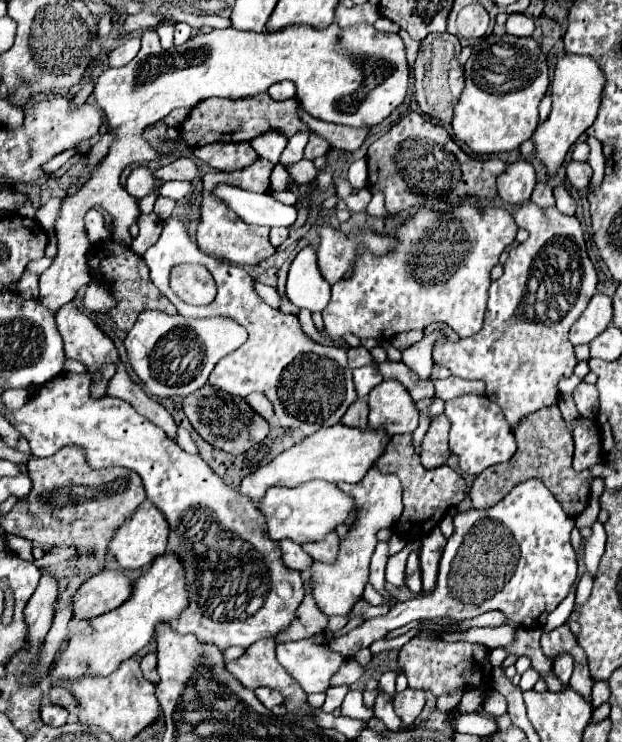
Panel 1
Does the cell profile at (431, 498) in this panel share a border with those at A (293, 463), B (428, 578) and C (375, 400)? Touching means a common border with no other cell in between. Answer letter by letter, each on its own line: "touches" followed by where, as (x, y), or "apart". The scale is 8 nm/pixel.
A: touches (383, 451)
B: touches (428, 532)
C: touches (399, 434)

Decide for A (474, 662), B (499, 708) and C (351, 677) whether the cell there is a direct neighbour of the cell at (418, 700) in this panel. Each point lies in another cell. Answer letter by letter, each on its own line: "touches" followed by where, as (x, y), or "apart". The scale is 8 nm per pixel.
A: touches (416, 689)
B: apart
C: apart

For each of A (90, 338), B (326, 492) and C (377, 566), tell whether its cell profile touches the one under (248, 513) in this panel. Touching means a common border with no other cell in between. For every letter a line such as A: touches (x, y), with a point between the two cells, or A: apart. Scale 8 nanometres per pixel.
A: touches (92, 394)
B: touches (276, 540)
C: apart

